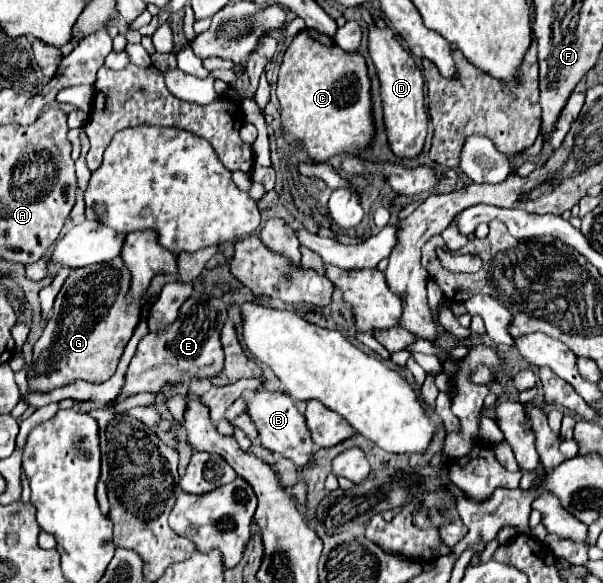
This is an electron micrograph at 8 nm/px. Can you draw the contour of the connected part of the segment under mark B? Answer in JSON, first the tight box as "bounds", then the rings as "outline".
{"bounds":[247,387,317,467],"outline":[[[261,387],[247,401],[247,409],[249,409],[251,419],[257,425],[257,431],[259,431],[259,437],[263,439],[263,447],[265,449],[269,449],[271,453],[277,453],[277,455],[283,455],[283,457],[291,459],[299,467],[305,467],[311,461],[311,457],[313,457],[317,447],[313,445],[313,439],[311,439],[311,433],[307,429],[303,413],[299,411],[297,403],[289,395],[271,393],[265,387]]]}

